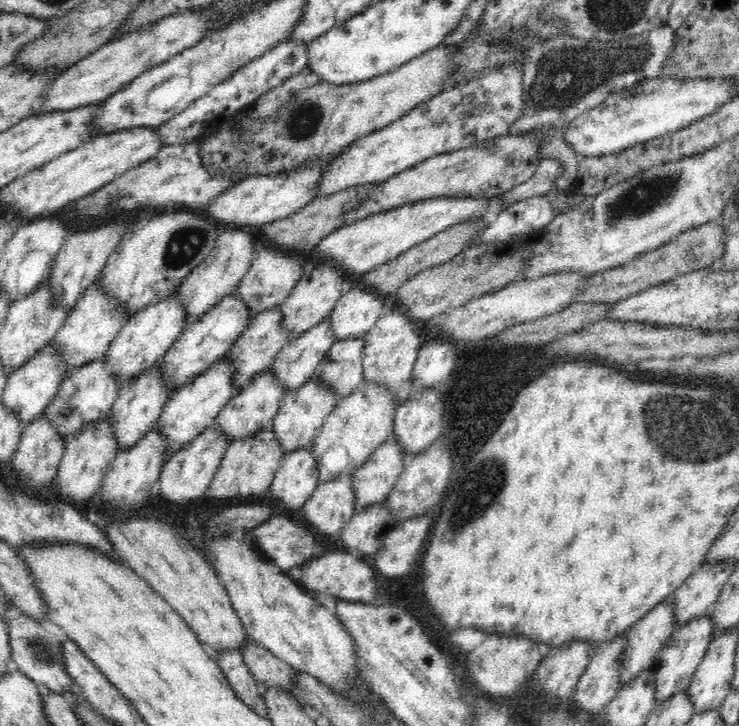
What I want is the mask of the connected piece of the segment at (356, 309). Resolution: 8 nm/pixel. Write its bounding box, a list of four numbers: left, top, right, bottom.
[331,284,385,340]

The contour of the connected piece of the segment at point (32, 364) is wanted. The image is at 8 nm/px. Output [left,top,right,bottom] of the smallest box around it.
[1,343,64,428]

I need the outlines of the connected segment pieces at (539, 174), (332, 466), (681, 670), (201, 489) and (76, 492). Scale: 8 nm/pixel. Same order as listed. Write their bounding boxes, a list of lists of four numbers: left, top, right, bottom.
[[501,158,563,206],[309,380,396,482],[652,612,713,702],[156,424,230,506],[54,408,119,505]]

